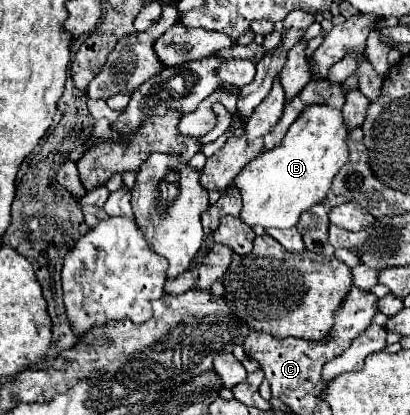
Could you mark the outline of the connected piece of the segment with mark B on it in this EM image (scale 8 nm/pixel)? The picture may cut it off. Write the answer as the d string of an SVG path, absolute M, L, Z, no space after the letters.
M309 105L289 127L283 141L249 161L229 187L235 187L243 199L239 219L249 225L295 227L299 215L323 201L333 177L347 163L347 127L339 109L329 105Z

